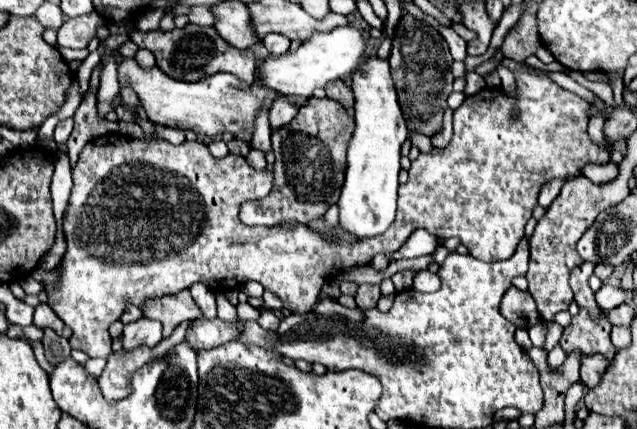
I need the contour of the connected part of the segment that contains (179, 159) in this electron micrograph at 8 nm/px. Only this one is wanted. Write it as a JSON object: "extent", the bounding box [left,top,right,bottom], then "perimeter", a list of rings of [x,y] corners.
{"extent":[45,72,611,358],"perimeter":[[[515,72],[515,82],[517,88],[513,94],[503,88],[483,88],[465,98],[453,116],[455,132],[451,142],[445,148],[419,154],[419,158],[411,162],[409,180],[399,188],[393,224],[381,236],[363,238],[361,242],[343,242],[337,236],[327,238],[299,222],[271,228],[243,224],[239,220],[241,204],[263,199],[273,188],[273,174],[269,170],[251,168],[243,156],[227,154],[225,158],[215,158],[199,140],[185,140],[173,146],[165,140],[145,144],[121,134],[99,136],[83,148],[73,168],[71,206],[67,206],[63,218],[67,238],[67,252],[61,260],[63,276],[59,288],[45,288],[49,292],[47,304],[73,330],[69,338],[73,350],[81,350],[91,358],[107,358],[111,352],[107,328],[121,318],[129,304],[143,308],[147,300],[173,296],[195,282],[203,282],[207,288],[237,288],[255,280],[263,284],[265,290],[277,294],[287,310],[307,314],[317,302],[325,282],[347,268],[367,266],[375,254],[397,252],[415,228],[425,228],[437,238],[459,238],[469,254],[483,262],[507,260],[525,236],[525,225],[537,206],[543,184],[555,178],[569,182],[581,176],[587,164],[607,164],[611,160],[611,146],[595,144],[587,134],[587,100],[535,72]]]}

